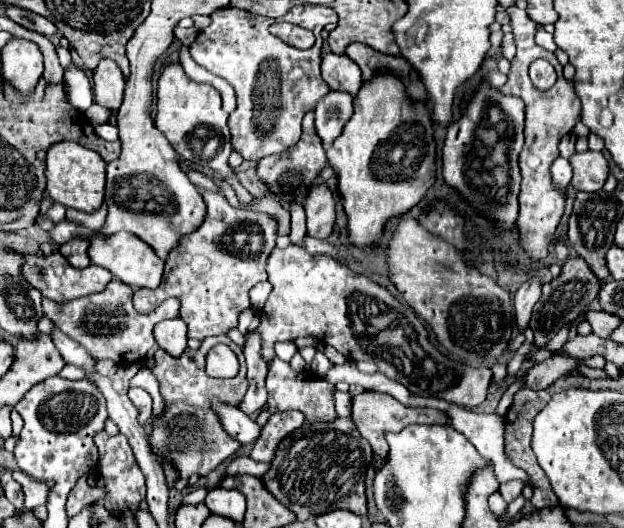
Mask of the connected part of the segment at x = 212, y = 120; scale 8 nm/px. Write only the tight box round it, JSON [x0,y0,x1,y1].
[156,62,230,160]

